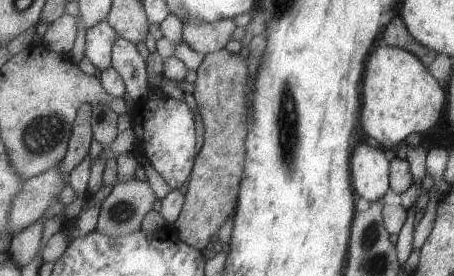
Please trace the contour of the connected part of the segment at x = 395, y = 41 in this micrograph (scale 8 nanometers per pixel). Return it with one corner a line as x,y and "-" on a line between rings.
394,18
386,32
384,32
384,40
388,47
398,47
412,54
415,54
422,62
429,67
436,58
438,58
438,53
427,46
424,46
423,43
418,42
414,35
408,30
407,23
405,20
400,18

